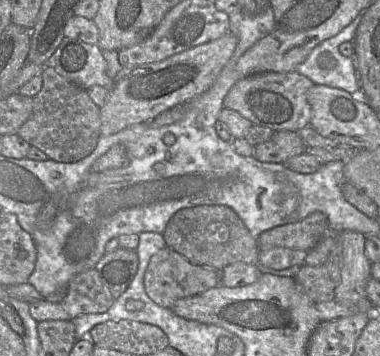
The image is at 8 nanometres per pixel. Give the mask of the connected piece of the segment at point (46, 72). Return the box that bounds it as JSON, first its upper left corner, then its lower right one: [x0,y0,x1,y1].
[18,64,100,163]

